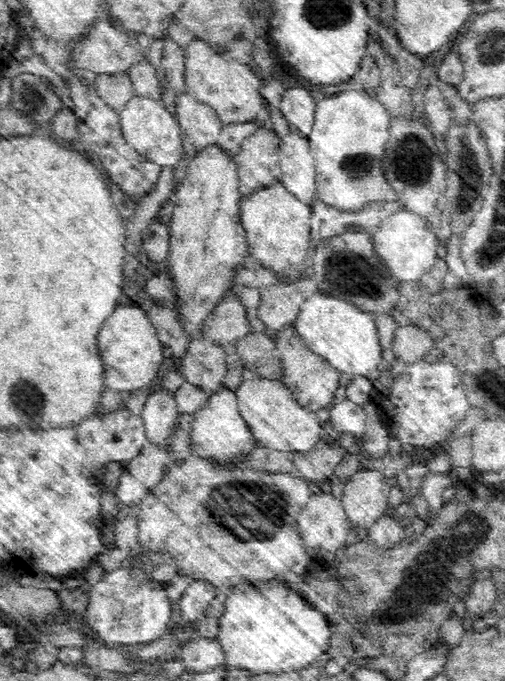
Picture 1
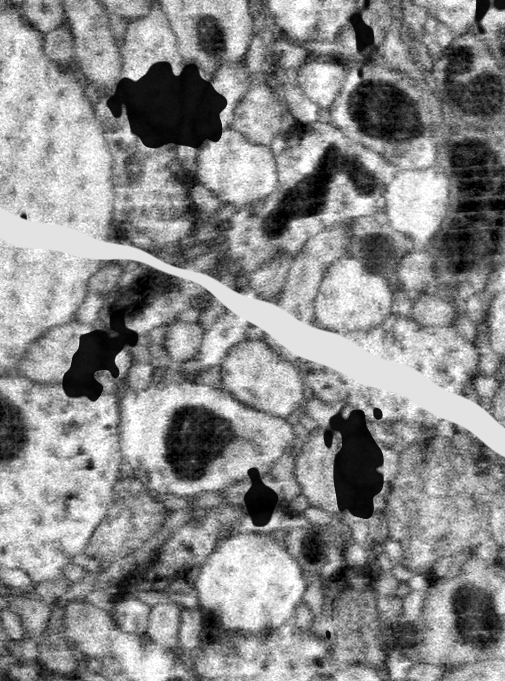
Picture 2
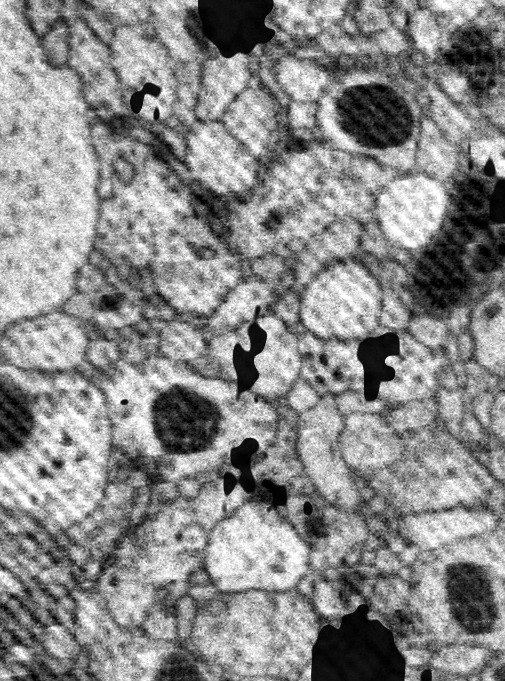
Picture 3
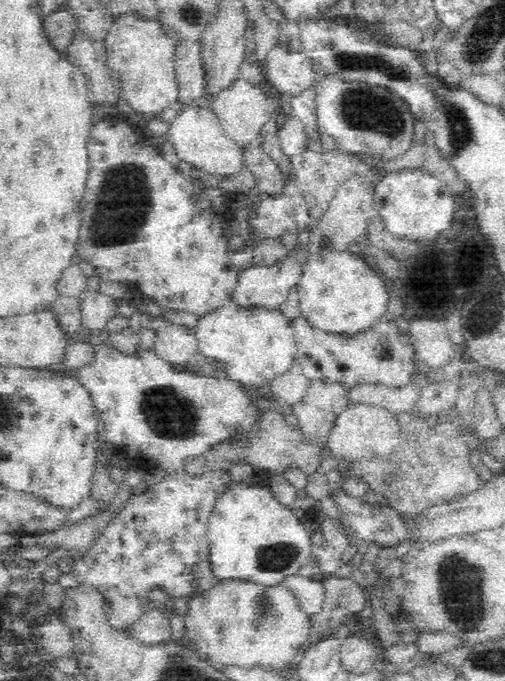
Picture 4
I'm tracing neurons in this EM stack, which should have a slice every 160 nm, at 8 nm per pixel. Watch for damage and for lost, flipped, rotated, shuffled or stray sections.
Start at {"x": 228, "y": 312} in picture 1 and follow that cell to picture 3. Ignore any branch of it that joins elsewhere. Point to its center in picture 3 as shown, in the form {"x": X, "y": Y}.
{"x": 182, "y": 341}

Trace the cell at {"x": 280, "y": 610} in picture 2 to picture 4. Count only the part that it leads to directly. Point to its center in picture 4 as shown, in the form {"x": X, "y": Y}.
{"x": 252, "y": 537}

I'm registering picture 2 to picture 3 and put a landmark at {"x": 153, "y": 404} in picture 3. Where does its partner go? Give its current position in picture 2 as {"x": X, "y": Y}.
{"x": 150, "y": 412}

